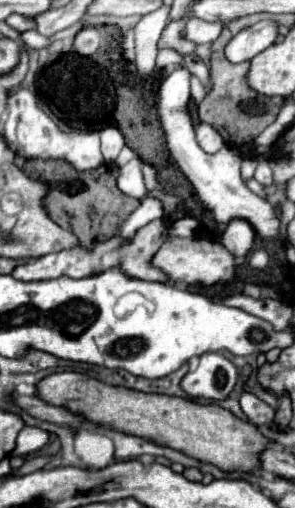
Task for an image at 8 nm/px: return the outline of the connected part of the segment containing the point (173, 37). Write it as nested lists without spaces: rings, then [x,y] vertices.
[[[180,18],[180,20],[170,20],[162,32],[162,38],[158,42],[158,48],[174,48],[178,54],[190,54],[194,52],[196,44],[192,44],[190,40],[186,40],[182,36],[182,30],[186,26],[186,18]]]

